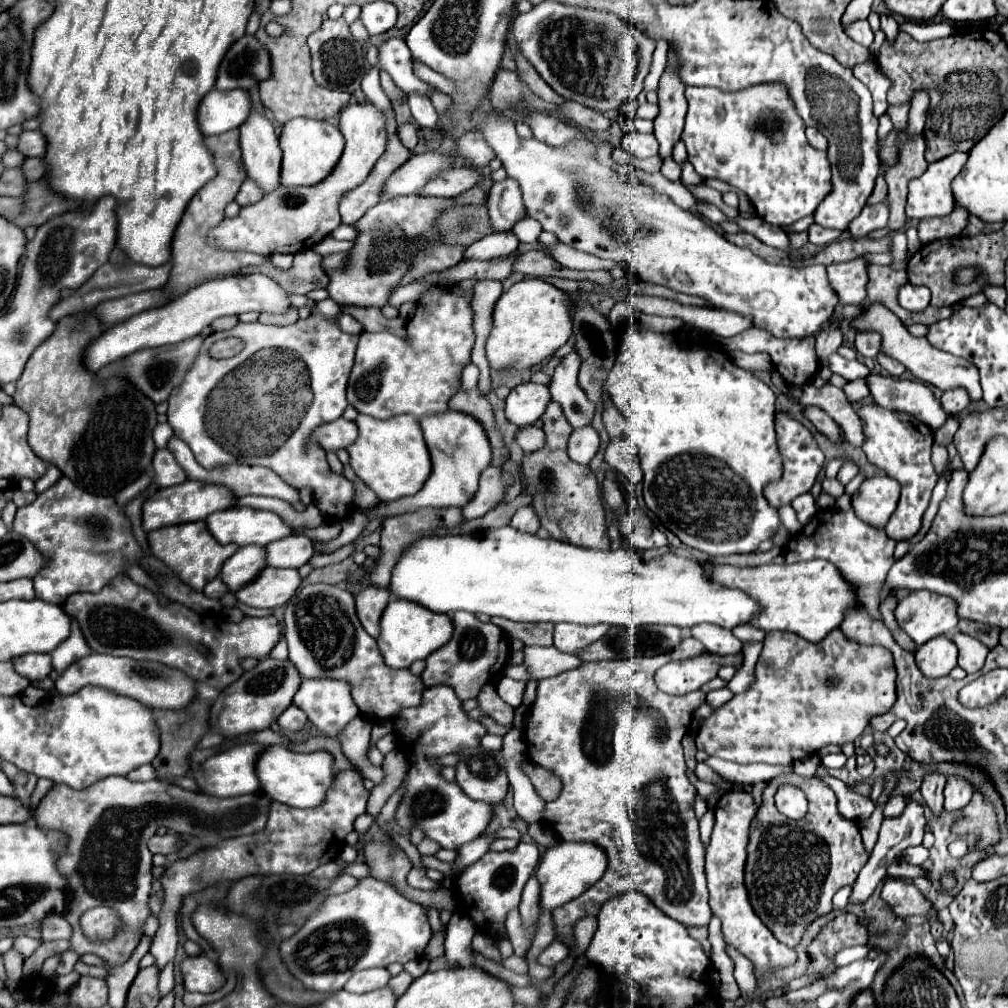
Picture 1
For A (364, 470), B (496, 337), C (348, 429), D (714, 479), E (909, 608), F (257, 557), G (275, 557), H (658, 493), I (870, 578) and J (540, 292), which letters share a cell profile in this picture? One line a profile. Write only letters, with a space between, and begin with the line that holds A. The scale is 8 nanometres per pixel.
A
B J
C
D H
E
F
G
I

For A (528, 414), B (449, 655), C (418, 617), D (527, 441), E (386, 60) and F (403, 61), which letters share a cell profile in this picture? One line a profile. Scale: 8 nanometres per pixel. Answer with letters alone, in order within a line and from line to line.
A
B
C
D
E F

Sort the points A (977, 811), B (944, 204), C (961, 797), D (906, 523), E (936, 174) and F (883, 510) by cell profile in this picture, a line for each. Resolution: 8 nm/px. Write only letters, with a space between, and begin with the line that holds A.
A
B E
C
D
F

